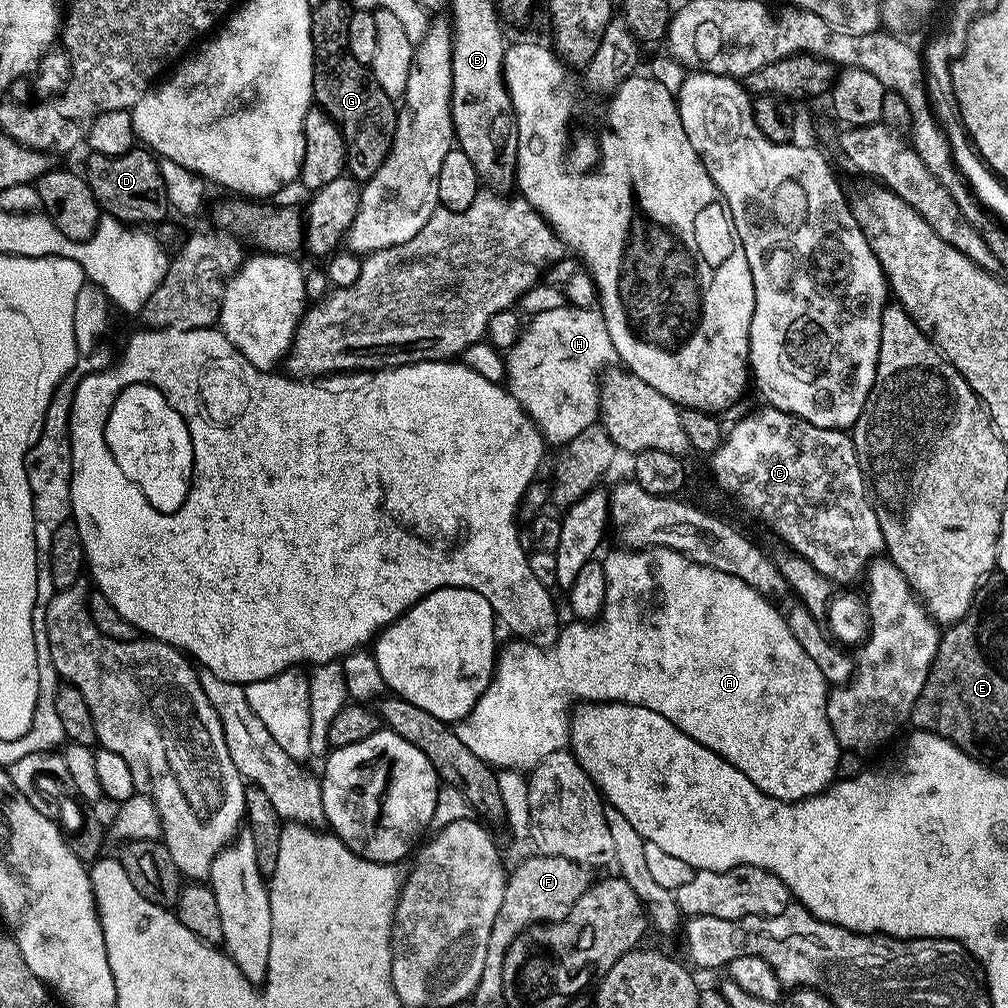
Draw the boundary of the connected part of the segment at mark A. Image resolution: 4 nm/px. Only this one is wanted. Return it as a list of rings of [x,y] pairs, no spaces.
[[[641,548],[639,550],[619,550],[612,552],[608,557],[603,557],[602,563],[606,570],[606,602],[604,611],[600,613],[595,622],[571,622],[565,623],[560,629],[560,637],[550,649],[552,655],[552,668],[536,668],[533,656],[524,656],[524,672],[520,672],[520,688],[516,688],[516,676],[508,676],[508,684],[504,680],[497,680],[493,675],[491,682],[471,708],[470,714],[463,717],[455,724],[458,738],[478,758],[482,758],[487,764],[497,769],[512,768],[521,772],[530,772],[536,768],[543,758],[550,754],[565,751],[571,741],[571,710],[577,702],[599,702],[602,704],[633,704],[634,706],[646,706],[646,710],[654,710],[654,714],[662,714],[678,730],[682,730],[694,742],[714,750],[726,762],[730,762],[758,790],[762,790],[770,798],[775,800],[805,800],[823,792],[837,779],[835,766],[838,765],[842,751],[840,743],[834,738],[832,727],[826,714],[828,705],[828,693],[830,685],[822,678],[822,670],[806,658],[806,650],[798,646],[794,634],[790,634],[790,626],[784,621],[784,612],[776,609],[771,604],[765,593],[754,590],[742,582],[734,574],[722,574],[722,570],[702,566],[690,558],[686,558],[681,552],[675,552],[669,548]]]

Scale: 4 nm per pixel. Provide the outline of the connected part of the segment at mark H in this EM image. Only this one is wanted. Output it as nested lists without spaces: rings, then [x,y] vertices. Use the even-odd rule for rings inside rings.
[[[567,306],[548,310],[531,317],[530,325],[521,331],[520,337],[506,352],[504,375],[506,387],[512,397],[524,408],[529,418],[544,435],[549,445],[565,446],[591,424],[597,423],[600,414],[600,382],[602,373],[617,363],[614,342],[610,342],[608,323],[595,307]]]

